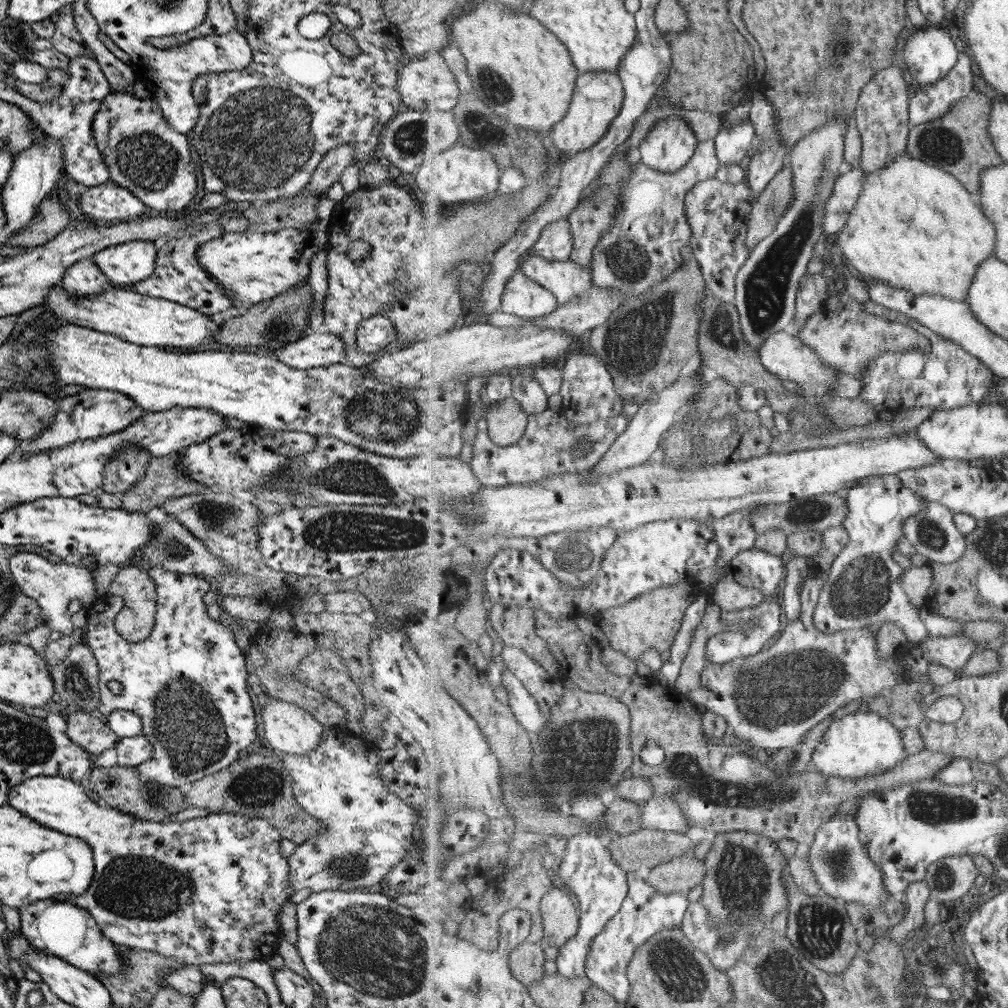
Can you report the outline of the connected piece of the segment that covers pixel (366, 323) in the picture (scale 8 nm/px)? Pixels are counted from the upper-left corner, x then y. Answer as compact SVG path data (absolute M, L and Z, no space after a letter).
M385 313L371 315L357 325L354 343L363 352L371 354L389 347L395 338L394 325Z

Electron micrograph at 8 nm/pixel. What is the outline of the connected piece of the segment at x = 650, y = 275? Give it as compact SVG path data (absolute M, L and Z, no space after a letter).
M715 139L699 142L698 151L695 152L694 158L679 172L663 174L663 172L657 172L642 162L633 164L633 174L629 176L629 180L623 186L623 205L620 208L619 220L615 220L611 232L598 242L599 248L597 250L599 252L605 250L606 253L595 254L593 266L590 266L593 272L593 286L601 289L611 287L611 289L621 291L627 299L637 299L649 293L653 287L660 287L667 278L673 275L685 262L681 250L685 246L689 246L691 236L693 236L686 216L687 196L697 184L714 179L718 175L720 166Z

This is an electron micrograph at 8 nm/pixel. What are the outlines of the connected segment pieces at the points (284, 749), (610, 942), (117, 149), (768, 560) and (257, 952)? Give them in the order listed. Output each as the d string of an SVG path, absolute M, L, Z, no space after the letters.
M265 694L260 697L261 722L263 722L264 734L262 736L262 746L265 749L274 751L283 756L289 755L306 755L312 751L321 740L323 725L312 718L301 706L294 703L281 702Z
M628 872L628 881L630 889L623 906L605 929L592 938L585 965L586 976L621 1004L627 1004L631 996L627 966L632 961L635 951L658 932L680 928L689 908L689 898L685 892L661 892L649 884L644 872Z
M109 93L99 103L91 123L91 134L95 147L99 149L101 161L105 164L108 179L113 184L127 190L145 207L153 210L181 210L195 195L197 180L194 168L189 164L188 136L172 129L163 118L161 109L154 100L137 99L125 93Z
M750 549L741 551L731 562L729 572L738 580L738 584L762 590L766 599L777 591L779 582L786 578L785 557L770 552Z
M33 776L23 780L8 792L6 804L17 812L24 814L28 819L34 820L37 824L55 829L67 836L78 837L88 844L88 848L92 850L94 866L91 882L83 892L65 894L62 899L87 911L103 936L106 936L112 943L139 950L151 950L156 954L184 962L185 965L195 965L196 967L201 964L227 962L245 964L250 960L265 961L269 955L276 953L276 947L281 939L279 914L291 901L292 896L288 891L288 862L279 851L280 833L268 820L227 813L211 813L204 817L196 817L183 822L139 820L132 814L122 813L119 809L107 804L91 801L83 793L80 782L71 781L61 776Z

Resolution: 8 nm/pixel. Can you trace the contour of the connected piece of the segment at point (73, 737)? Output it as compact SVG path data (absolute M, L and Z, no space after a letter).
M71 709L67 713L70 714L65 716L67 720L65 736L89 755L96 757L119 740L108 729L103 717L93 713L74 712Z

